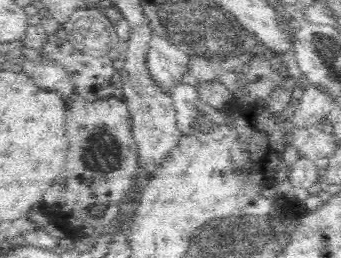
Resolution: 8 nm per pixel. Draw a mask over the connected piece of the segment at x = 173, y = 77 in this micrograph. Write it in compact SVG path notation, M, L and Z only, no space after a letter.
M152 35L147 55L150 71L164 90L186 74L189 56L165 36Z

